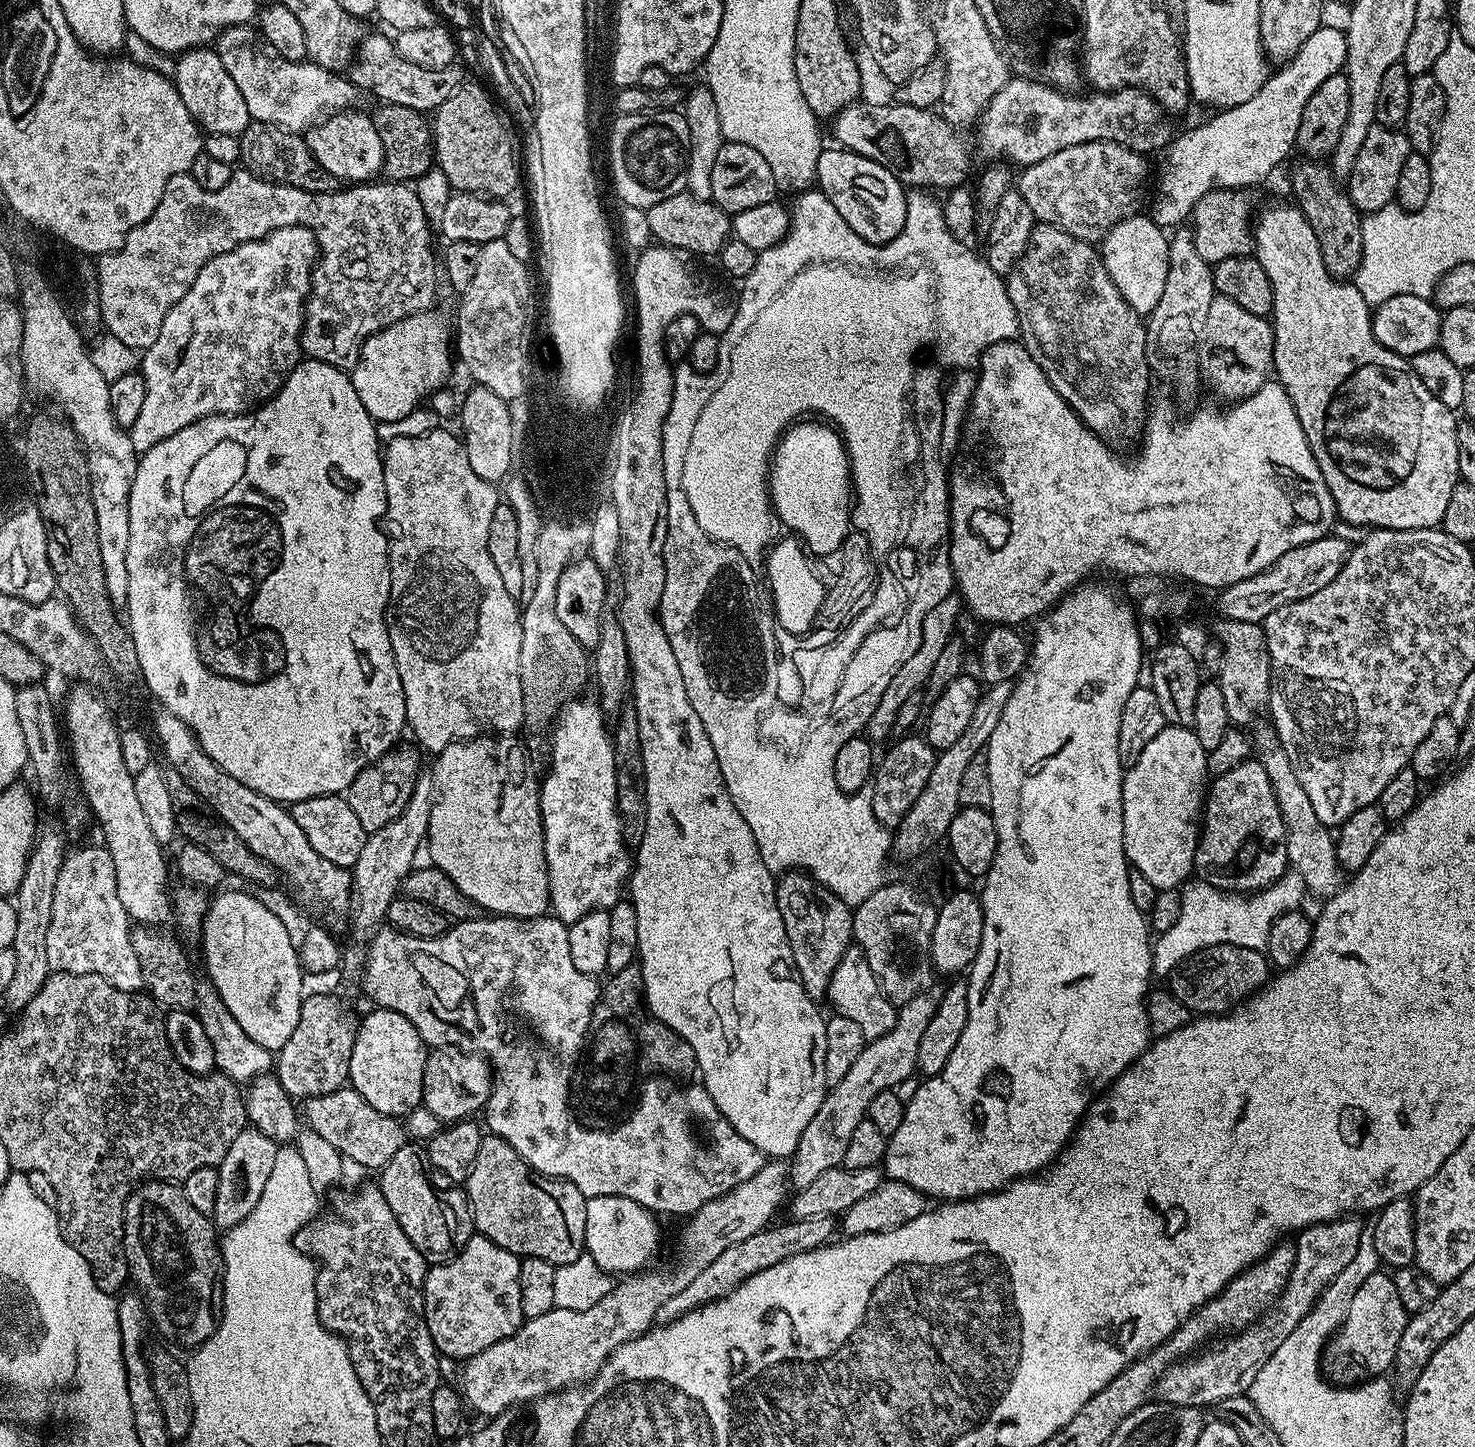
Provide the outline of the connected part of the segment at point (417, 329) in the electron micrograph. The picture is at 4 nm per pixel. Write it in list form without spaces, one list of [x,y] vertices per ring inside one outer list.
[[[429,310],[407,316],[364,341],[358,362],[350,370],[350,375],[354,390],[358,390],[358,398],[362,398],[362,406],[366,406],[373,420],[385,424],[404,418],[415,408],[421,407],[431,392],[438,391],[447,382],[452,360],[454,364],[454,356],[450,351],[450,328],[449,325],[447,328],[434,313],[435,311]]]

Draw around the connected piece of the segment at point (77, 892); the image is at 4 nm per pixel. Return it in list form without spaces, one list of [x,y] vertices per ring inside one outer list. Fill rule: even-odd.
[[[97,846],[69,851],[54,886],[54,906],[50,910],[50,930],[46,934],[46,955],[50,957],[53,972],[94,974],[106,978],[118,990],[141,991],[145,987],[144,975],[132,945],[133,931],[126,910],[118,899],[118,878],[114,878],[114,858],[110,858],[108,849]]]

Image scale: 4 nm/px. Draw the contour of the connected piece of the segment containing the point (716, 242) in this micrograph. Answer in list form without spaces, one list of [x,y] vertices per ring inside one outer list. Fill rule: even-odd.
[[[687,191],[662,198],[646,209],[650,224],[650,236],[657,245],[665,248],[681,248],[691,252],[693,257],[715,257],[720,248],[730,239],[732,222],[729,213],[723,212],[711,200],[695,200]]]

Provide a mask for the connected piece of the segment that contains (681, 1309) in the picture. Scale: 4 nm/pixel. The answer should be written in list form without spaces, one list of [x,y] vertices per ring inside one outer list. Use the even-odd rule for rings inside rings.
[[[831,1216],[802,1218],[801,1220],[788,1218],[786,1220],[785,1224],[776,1222],[763,1228],[751,1238],[730,1246],[730,1250],[722,1250],[722,1254],[718,1254],[718,1258],[714,1258],[714,1262],[710,1262],[710,1266],[706,1266],[706,1270],[702,1270],[702,1274],[698,1274],[698,1278],[690,1282],[690,1286],[678,1290],[674,1298],[658,1306],[656,1320],[660,1324],[669,1324],[671,1320],[677,1320],[680,1316],[693,1312],[696,1308],[701,1308],[703,1304],[722,1299],[723,1296],[734,1291],[746,1278],[762,1270],[770,1270],[770,1266],[778,1266],[778,1262],[786,1258],[794,1258],[794,1254],[809,1252],[829,1243],[833,1239],[832,1231],[835,1228],[837,1231],[838,1228],[837,1221]]]

